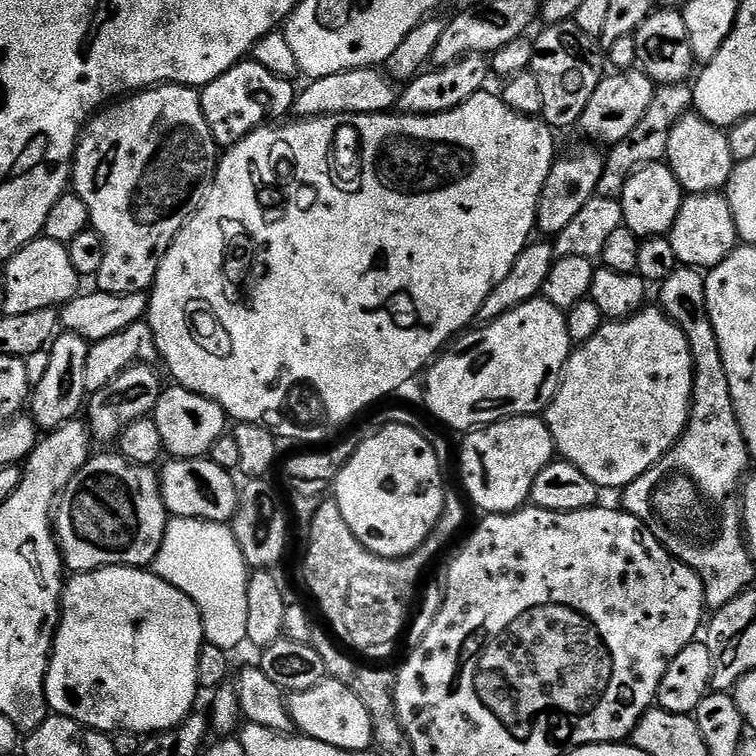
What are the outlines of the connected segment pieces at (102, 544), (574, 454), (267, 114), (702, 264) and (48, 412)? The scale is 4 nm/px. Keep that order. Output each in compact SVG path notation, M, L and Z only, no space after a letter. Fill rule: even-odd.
M119 454L93 455L64 487L54 512L54 531L69 573L97 572L100 568L144 568L155 561L169 519L169 510L160 493L160 477L151 467L132 464Z
M645 306L636 315L628 317L627 320L605 322L598 330L598 334L594 334L594 338L590 338L585 344L573 347L572 355L568 357L564 367L564 377L560 379L560 388L546 409L548 429L556 443L556 451L563 459L578 466L578 470L582 470L582 474L586 474L586 478L594 481L597 488L623 490L628 487L630 482L634 482L642 474L646 474L646 470L650 470L650 466L658 463L680 441L680 436L688 424L688 415L692 409L693 386L694 362L690 354L690 342L686 342L686 334L682 334L680 327L659 307Z
M245 58L226 70L226 74L214 78L214 82L204 85L200 92L202 114L206 114L206 126L210 126L210 134L216 145L227 150L242 142L257 128L265 127L269 122L283 121L292 111L297 91L293 81L270 74L266 66L258 66L252 59Z
M720 192L685 195L678 218L674 218L674 226L666 238L674 246L674 254L683 267L701 270L718 267L738 246L734 214L730 214L727 195Z
M70 331L57 335L52 341L50 367L46 369L42 382L34 385L30 397L30 415L37 429L49 433L81 415L86 404L86 354L89 347L89 341Z

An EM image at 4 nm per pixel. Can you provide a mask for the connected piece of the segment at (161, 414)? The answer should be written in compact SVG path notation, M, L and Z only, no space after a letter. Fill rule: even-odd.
M179 386L171 387L165 387L161 391L150 417L158 426L165 453L177 460L198 460L207 457L214 442L218 442L218 438L225 435L230 424L229 417L224 415L222 406L218 406L210 398Z

